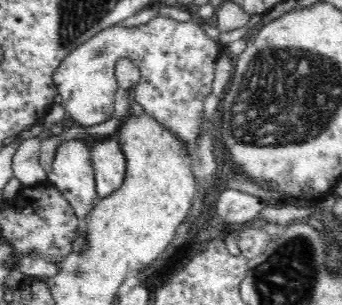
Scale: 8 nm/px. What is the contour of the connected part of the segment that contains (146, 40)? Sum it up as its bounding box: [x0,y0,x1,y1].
[53,16,222,151]

